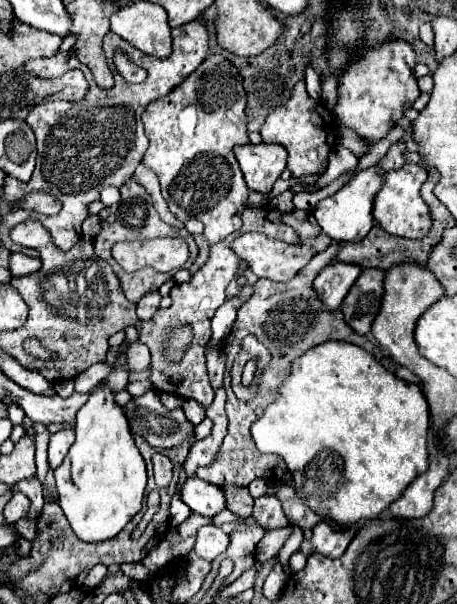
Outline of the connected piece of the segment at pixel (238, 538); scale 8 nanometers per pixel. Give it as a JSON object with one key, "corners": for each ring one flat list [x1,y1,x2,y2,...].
{"corners":[[260,527,246,528,241,531,234,530,228,534,231,543,228,550,224,552,224,556,232,558,236,564,234,564,232,574,226,578,224,586,228,586,230,580,236,580,244,570,254,566,254,550,264,534,265,530]]}

